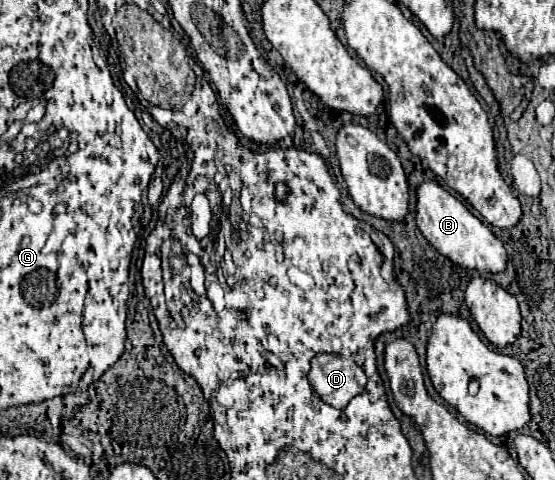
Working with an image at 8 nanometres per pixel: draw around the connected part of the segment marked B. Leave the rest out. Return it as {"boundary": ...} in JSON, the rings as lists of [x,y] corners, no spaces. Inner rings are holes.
{"boundary":[[[427,179],[417,185],[417,227],[423,233],[423,237],[429,241],[431,247],[435,247],[441,255],[451,259],[453,263],[465,267],[465,269],[477,269],[477,271],[491,271],[499,273],[505,269],[507,253],[503,243],[491,233],[487,225],[483,225],[457,197],[453,197],[449,191],[445,191],[435,179]]]}

